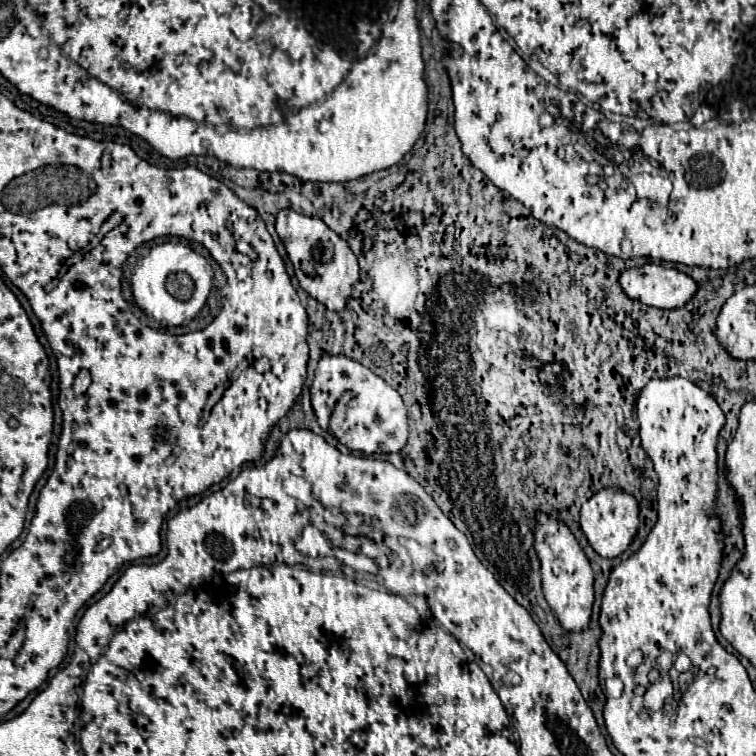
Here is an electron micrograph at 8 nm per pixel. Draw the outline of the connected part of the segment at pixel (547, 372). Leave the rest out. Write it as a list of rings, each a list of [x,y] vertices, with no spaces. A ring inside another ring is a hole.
[[[546,364],[544,370],[540,372],[540,380],[548,382],[548,384],[558,384],[558,376],[564,372],[564,368],[560,364]]]

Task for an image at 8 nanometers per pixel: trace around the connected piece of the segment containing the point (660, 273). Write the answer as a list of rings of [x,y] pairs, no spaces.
[[[642,264],[620,272],[622,292],[646,306],[654,308],[680,308],[694,294],[696,282],[678,272],[676,268],[664,268],[658,264]]]

